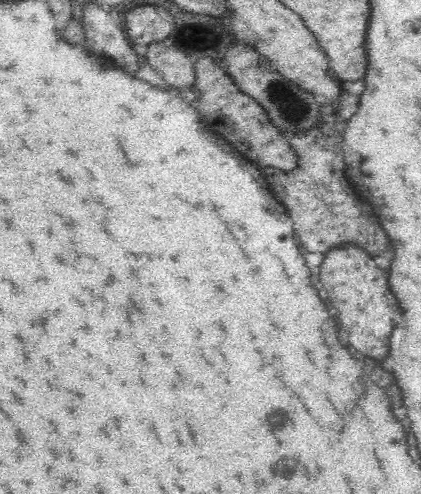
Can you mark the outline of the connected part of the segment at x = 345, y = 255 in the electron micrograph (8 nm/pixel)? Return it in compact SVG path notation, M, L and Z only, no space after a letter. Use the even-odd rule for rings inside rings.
M342 244L340 248L334 248L326 254L320 268L320 282L328 292L332 306L340 310L340 316L346 318L346 312L350 312L350 318L358 318L358 322L348 328L348 342L366 356L376 360L386 358L390 350L390 334L396 326L394 320L402 320L402 310L390 292L386 270L378 268L374 258L362 248L354 244Z

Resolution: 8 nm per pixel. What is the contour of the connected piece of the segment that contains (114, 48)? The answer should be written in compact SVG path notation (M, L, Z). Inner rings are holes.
M94 2L83 11L81 17L86 46L96 54L102 54L122 70L134 74L140 70L141 57L132 49L119 20L112 20L108 12Z

